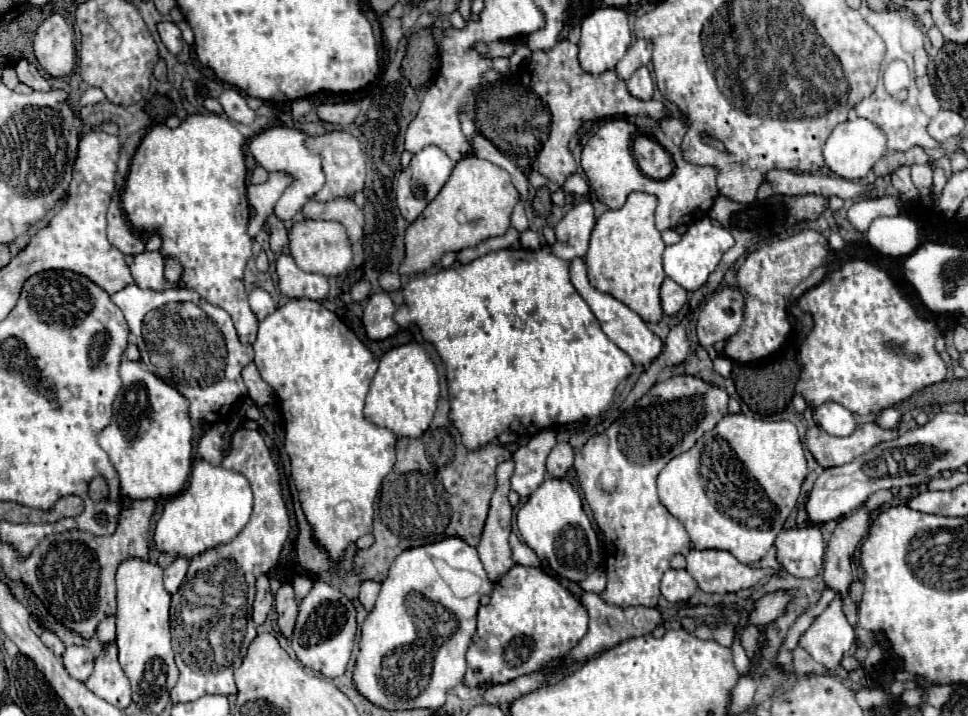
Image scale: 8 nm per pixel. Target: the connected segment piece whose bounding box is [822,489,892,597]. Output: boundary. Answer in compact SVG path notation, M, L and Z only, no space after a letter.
M882 489L882 491L874 493L874 495L868 499L866 507L858 509L852 517L842 519L842 521L838 523L836 531L832 533L832 539L828 541L828 547L826 547L826 557L824 557L824 571L822 571L822 577L824 577L826 587L830 587L830 589L832 589L834 593L838 593L840 597L846 597L846 595L848 595L850 583L852 583L852 581L854 581L854 577L856 577L854 553L856 553L856 549L860 547L862 539L868 535L868 527L870 527L870 513L872 513L874 509L878 509L880 505L888 503L888 501L892 501L892 493L890 493L890 491L884 491L884 489Z

